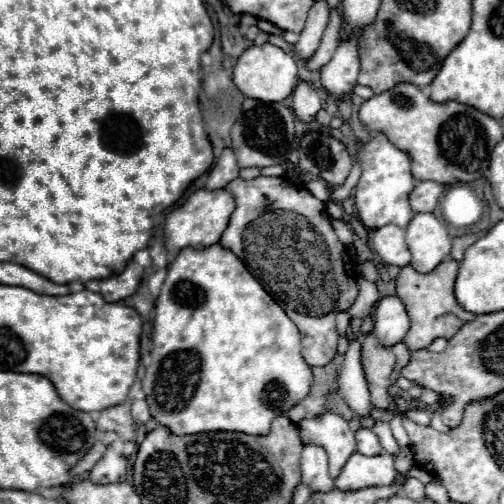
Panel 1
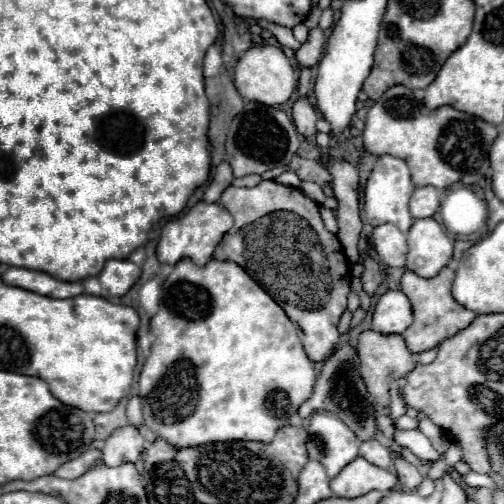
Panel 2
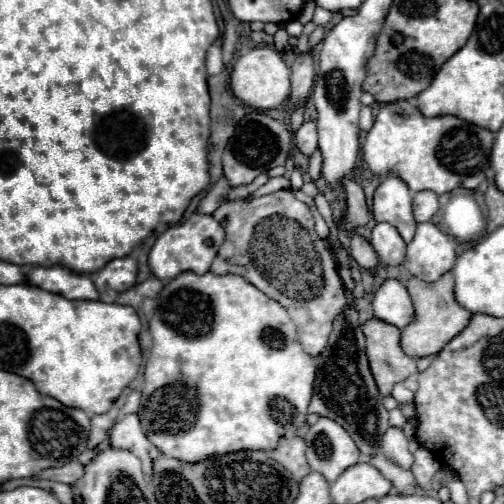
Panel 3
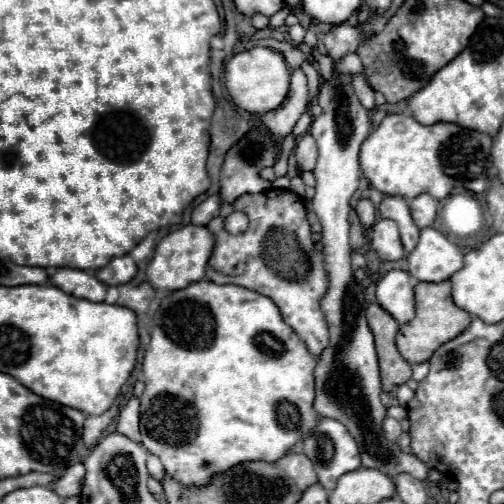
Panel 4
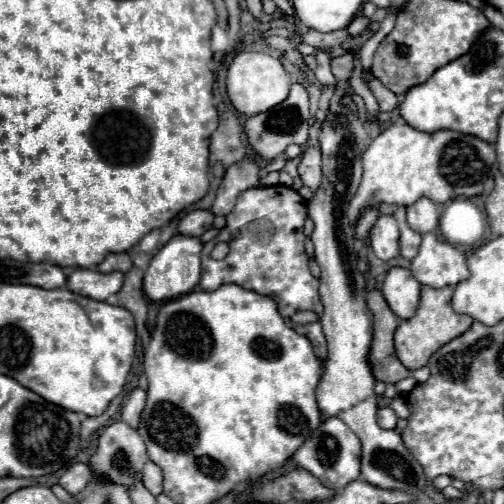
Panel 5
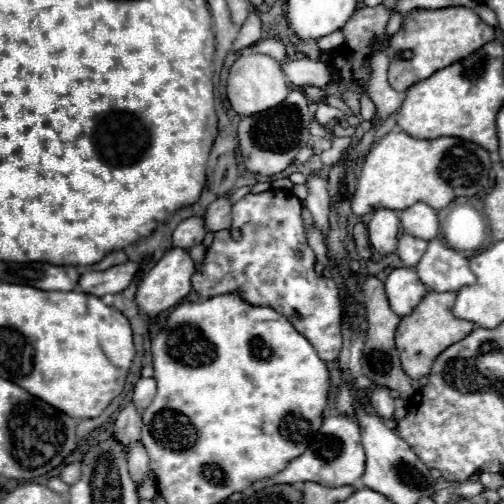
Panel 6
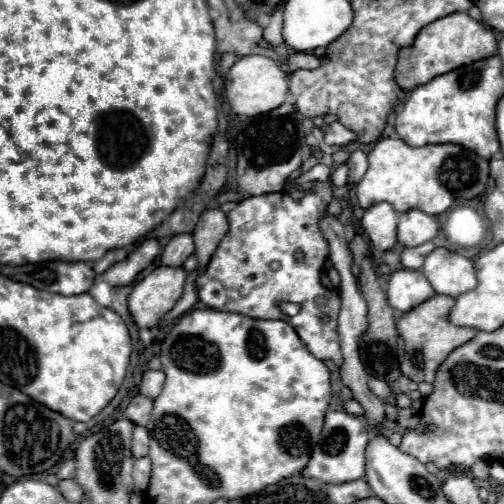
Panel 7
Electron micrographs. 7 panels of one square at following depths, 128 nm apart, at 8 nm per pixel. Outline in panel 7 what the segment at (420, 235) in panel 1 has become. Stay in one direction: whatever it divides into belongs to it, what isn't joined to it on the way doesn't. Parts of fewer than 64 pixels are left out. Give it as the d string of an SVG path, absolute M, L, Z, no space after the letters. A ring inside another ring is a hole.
M448 248L432 250L424 260L422 272L436 290L436 294L456 298L476 288L476 272L472 260Z

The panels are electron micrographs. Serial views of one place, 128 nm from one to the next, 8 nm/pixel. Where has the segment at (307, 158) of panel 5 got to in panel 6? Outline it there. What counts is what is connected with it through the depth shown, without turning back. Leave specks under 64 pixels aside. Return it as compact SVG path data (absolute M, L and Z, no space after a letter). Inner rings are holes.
M320 170L312 172L306 178L308 186L308 196L306 196L306 208L312 212L316 224L320 226L322 232L328 230L328 216L330 216L330 196L326 192L326 178L320 174Z

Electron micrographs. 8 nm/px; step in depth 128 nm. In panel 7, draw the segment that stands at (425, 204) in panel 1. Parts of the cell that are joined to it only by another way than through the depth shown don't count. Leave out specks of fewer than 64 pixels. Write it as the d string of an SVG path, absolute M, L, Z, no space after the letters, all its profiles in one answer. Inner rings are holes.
M414 208L400 214L398 222L398 244L402 246L420 246L436 238L440 224L434 216Z

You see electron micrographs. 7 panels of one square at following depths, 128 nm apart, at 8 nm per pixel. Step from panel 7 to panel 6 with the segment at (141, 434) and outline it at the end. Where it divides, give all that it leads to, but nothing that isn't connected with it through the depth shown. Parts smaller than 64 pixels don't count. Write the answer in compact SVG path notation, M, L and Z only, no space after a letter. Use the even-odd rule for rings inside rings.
M134 442L128 454L128 472L136 484L136 488L144 482L144 474L148 472L148 454L140 442Z

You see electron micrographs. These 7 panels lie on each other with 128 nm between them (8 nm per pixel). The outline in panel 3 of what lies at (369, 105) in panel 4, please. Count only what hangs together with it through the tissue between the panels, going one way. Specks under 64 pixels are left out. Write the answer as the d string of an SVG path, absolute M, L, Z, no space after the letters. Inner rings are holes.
M364 106L362 112L360 112L360 136L362 138L372 128L372 124L374 124L374 118L372 118L372 112L370 112L370 106Z

